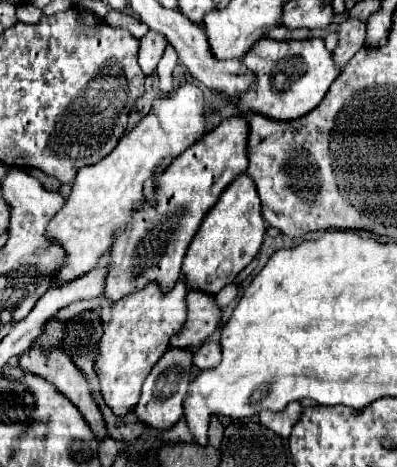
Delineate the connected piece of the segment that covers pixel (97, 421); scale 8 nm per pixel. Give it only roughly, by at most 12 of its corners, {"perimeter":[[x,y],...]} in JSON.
{"perimeter":[[27,350],[19,368],[53,382],[89,422],[109,436],[99,404],[69,354]]}

